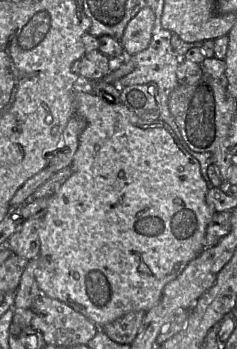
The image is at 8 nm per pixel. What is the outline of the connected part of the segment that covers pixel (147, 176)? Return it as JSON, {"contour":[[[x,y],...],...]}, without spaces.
{"contour":[[[78,87],[74,95],[74,113],[85,118],[87,126],[79,137],[79,146],[70,167],[72,175],[57,192],[49,196],[47,210],[38,231],[40,240],[39,264],[35,279],[41,292],[60,300],[93,321],[98,327],[110,323],[132,311],[149,311],[157,305],[167,283],[177,278],[185,267],[204,249],[204,237],[215,211],[206,200],[209,190],[202,174],[199,161],[189,153],[189,146],[173,128],[162,120],[144,121],[124,104],[109,103],[89,88]]]}

